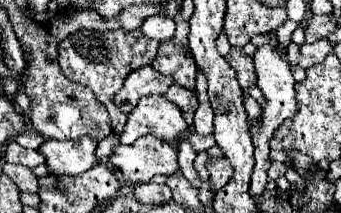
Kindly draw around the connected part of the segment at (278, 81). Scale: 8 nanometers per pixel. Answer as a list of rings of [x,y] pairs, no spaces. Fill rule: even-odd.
[[[265,43],[255,51],[255,73],[257,73],[257,87],[261,89],[265,103],[261,105],[261,117],[259,117],[259,125],[251,125],[251,137],[253,137],[253,145],[255,145],[255,167],[253,167],[253,175],[251,175],[251,197],[259,197],[265,191],[267,185],[267,169],[271,165],[269,159],[269,141],[275,133],[275,129],[289,117],[293,117],[299,107],[297,107],[297,95],[295,95],[295,79],[289,67],[289,59],[287,59],[287,47],[279,49],[279,45],[271,45]]]

